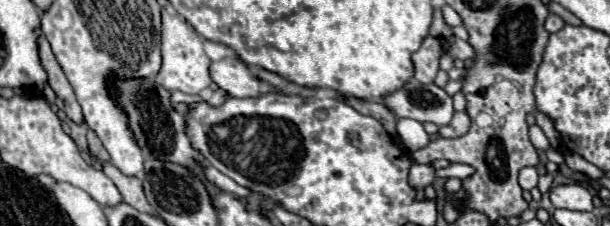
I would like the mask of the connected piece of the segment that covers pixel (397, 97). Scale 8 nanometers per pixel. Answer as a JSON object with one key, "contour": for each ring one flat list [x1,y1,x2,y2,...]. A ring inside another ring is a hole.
{"contour":[[416,80,406,82,400,90,386,94,382,102,392,110,396,118,414,118,418,122,434,122,444,126,454,116,452,98,434,84,420,84]]}

